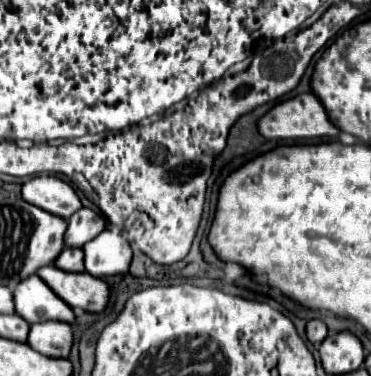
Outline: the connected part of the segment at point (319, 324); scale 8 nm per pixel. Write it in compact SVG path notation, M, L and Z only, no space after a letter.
M313 319L313 321L307 323L307 339L309 339L313 345L319 345L325 337L327 337L327 327L325 327L323 321Z

